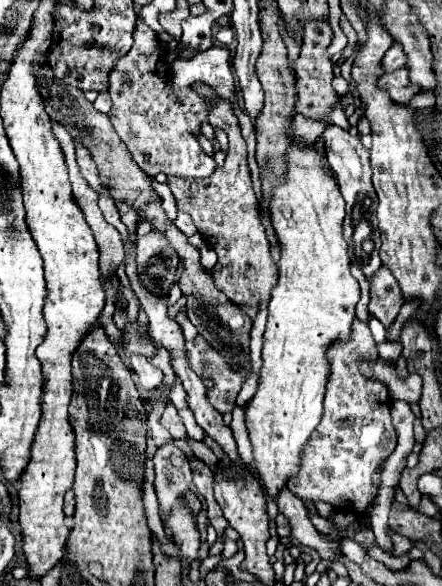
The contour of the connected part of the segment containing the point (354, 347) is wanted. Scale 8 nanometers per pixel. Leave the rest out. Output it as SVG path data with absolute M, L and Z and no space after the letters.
M358 318L354 320L354 336L348 340L348 344L334 344L328 350L328 358L332 362L332 374L326 386L326 398L324 398L324 414L320 424L316 426L314 434L310 436L308 444L304 446L304 452L300 454L300 466L294 476L288 480L288 490L296 496L300 496L306 502L322 500L332 504L340 510L354 510L356 514L366 514L372 506L372 500L376 496L376 488L372 484L374 470L394 452L396 448L396 430L390 422L390 394L380 382L372 382L360 374L360 362L362 360L376 360L376 342L370 334L370 328L362 324Z

